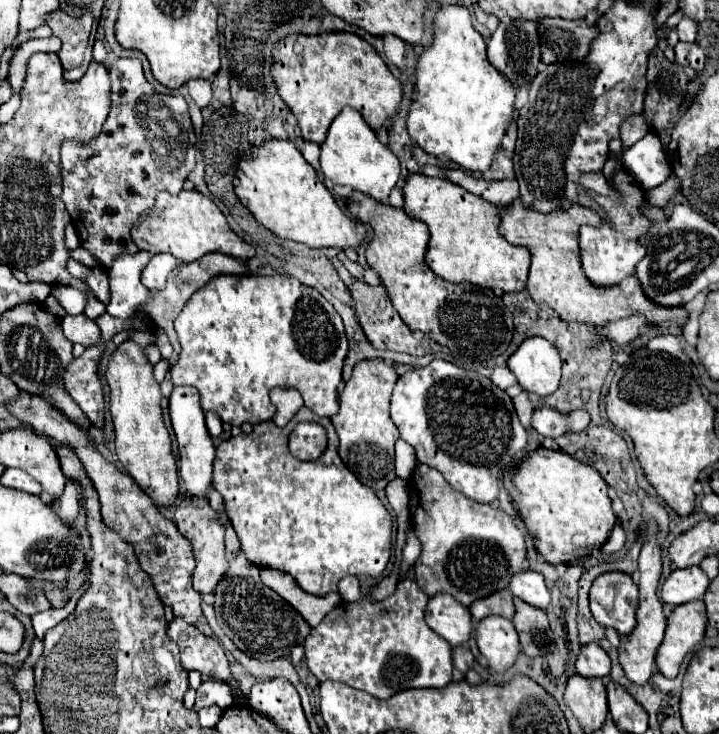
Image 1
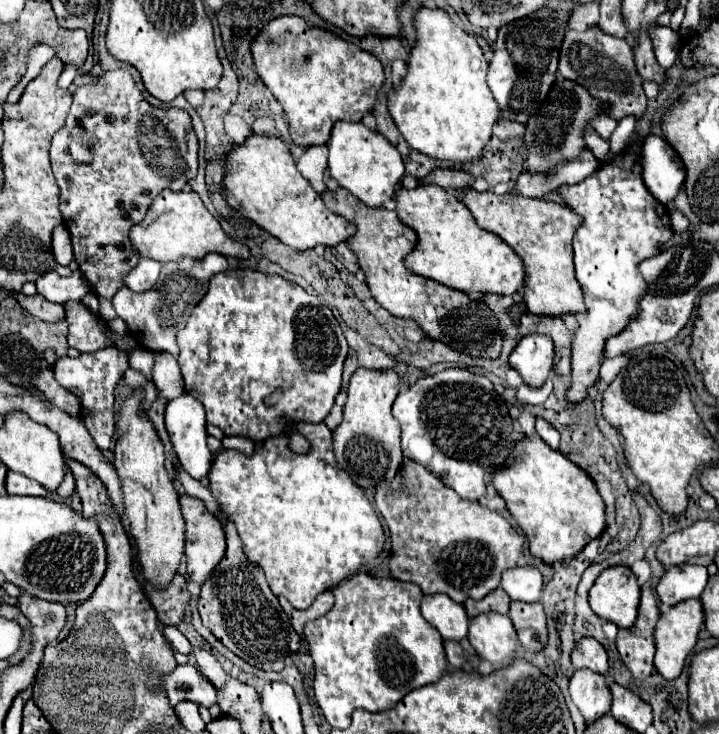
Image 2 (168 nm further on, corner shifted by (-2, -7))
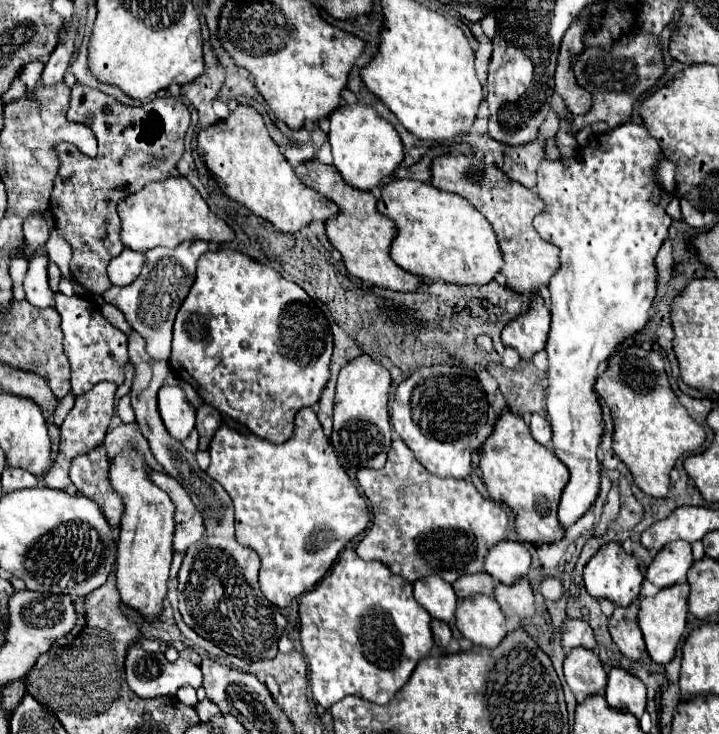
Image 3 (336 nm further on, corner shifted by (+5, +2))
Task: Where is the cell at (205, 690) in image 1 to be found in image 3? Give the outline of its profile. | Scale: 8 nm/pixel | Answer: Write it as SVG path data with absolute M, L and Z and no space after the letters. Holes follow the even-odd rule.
M133 645L127 653L127 661L125 661L125 673L127 673L127 683L131 687L131 691L143 699L153 699L153 697L163 697L163 695L175 695L181 687L201 687L201 669L179 657L175 663L167 661L163 653L151 653L141 649L139 645Z

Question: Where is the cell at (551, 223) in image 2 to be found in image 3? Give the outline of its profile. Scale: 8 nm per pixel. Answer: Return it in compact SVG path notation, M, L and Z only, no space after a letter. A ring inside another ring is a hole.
M475 155L439 157L433 161L431 173L435 187L465 197L491 223L503 251L505 265L501 273L507 279L509 289L521 295L535 295L541 287L549 285L549 279L555 275L557 267L561 267L561 249L543 241L533 227L533 219L545 211L545 203L535 191L511 181L501 169L477 159Z

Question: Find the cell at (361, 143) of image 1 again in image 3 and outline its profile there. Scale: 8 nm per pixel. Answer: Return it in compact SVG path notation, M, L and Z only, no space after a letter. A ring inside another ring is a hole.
M343 105L335 109L329 117L331 131L329 143L333 151L333 165L341 177L361 191L371 191L373 187L385 183L385 179L403 161L403 145L389 121L379 117L375 109L365 105Z

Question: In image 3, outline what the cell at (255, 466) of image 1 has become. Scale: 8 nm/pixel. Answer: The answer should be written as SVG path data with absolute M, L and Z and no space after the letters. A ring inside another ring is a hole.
M301 409L295 415L293 437L281 445L269 443L257 435L241 435L229 425L221 425L211 439L209 453L211 465L207 467L207 473L223 485L235 505L237 541L255 549L261 557L261 591L277 607L289 607L293 599L315 587L331 569L345 545L367 529L367 503L339 465L333 445L325 437L313 409Z

